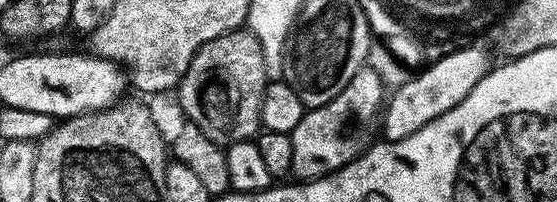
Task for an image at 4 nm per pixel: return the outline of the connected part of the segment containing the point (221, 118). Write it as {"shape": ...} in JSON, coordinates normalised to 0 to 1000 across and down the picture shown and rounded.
{"shape":[[[434,134],[357,233],[314,475],[343,614],[357,629],[372,688],[409,728],[460,683],[469,639],[469,515],[478,416],[472,233],[465,233],[465,193],[458,193],[445,139]]]}

